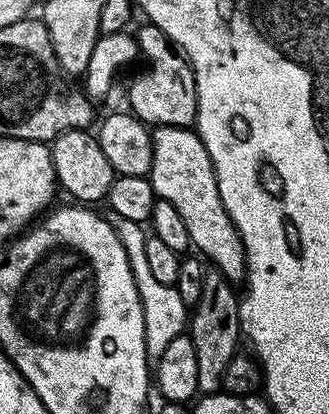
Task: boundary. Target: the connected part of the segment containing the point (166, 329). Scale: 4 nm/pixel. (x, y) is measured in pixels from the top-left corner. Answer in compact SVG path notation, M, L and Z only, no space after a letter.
M111 215L109 219L112 229L117 233L121 245L125 245L125 253L129 257L129 265L133 269L133 281L137 285L137 293L141 297L141 309L145 313L145 349L148 360L157 361L161 353L165 353L165 345L173 341L173 337L184 334L185 308L181 297L174 287L163 287L161 281L153 278L153 272L145 257L145 249L141 246L149 237L144 224L128 221L126 217Z

